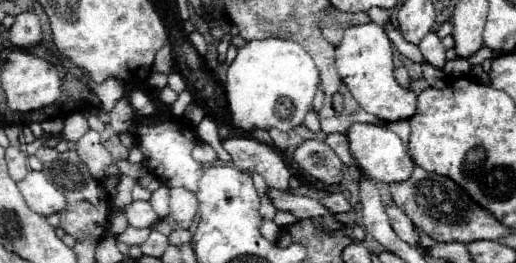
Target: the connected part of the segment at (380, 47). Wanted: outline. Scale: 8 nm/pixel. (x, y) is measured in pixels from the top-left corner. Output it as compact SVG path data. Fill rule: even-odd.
M374 22L346 28L342 42L336 46L336 68L342 82L366 112L378 116L384 122L410 118L416 110L416 94L412 90L400 88L394 80L392 52L392 42L384 34L382 26Z

